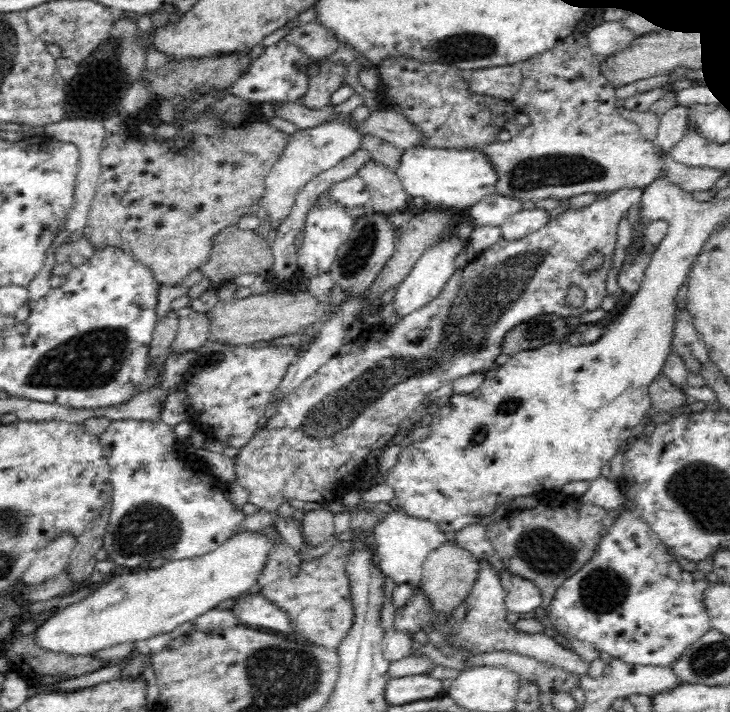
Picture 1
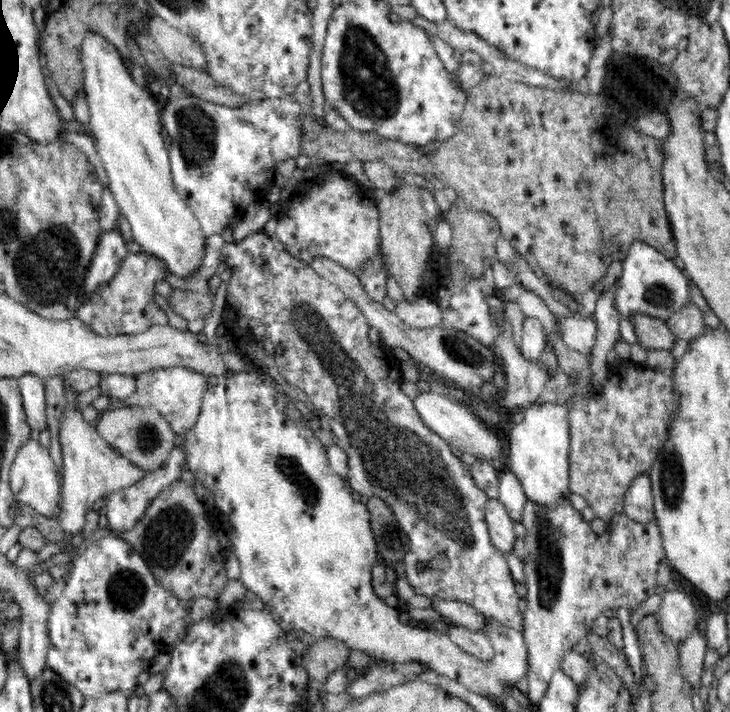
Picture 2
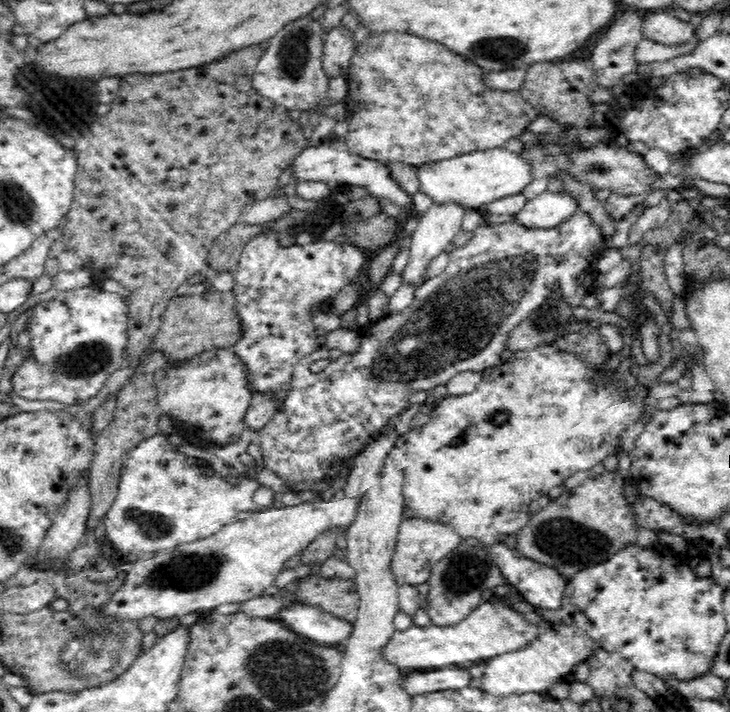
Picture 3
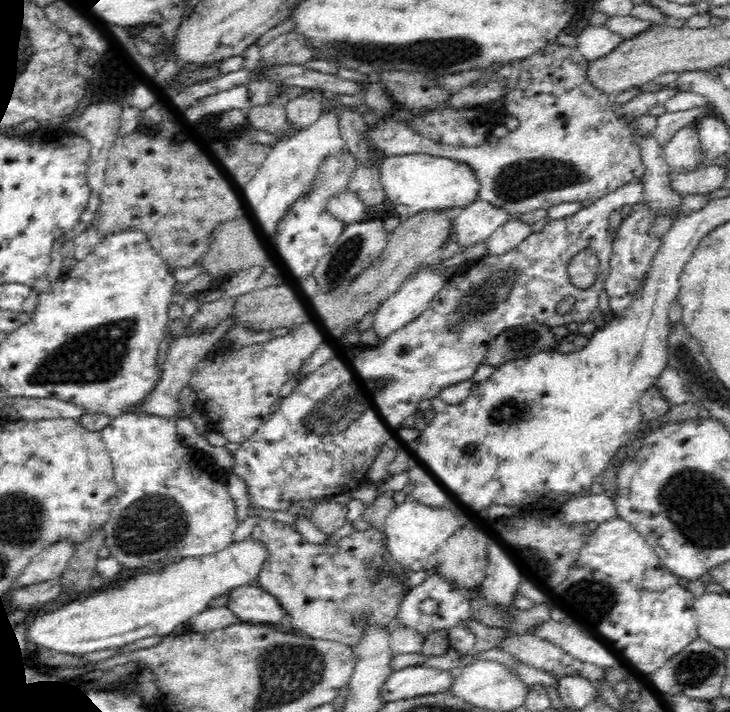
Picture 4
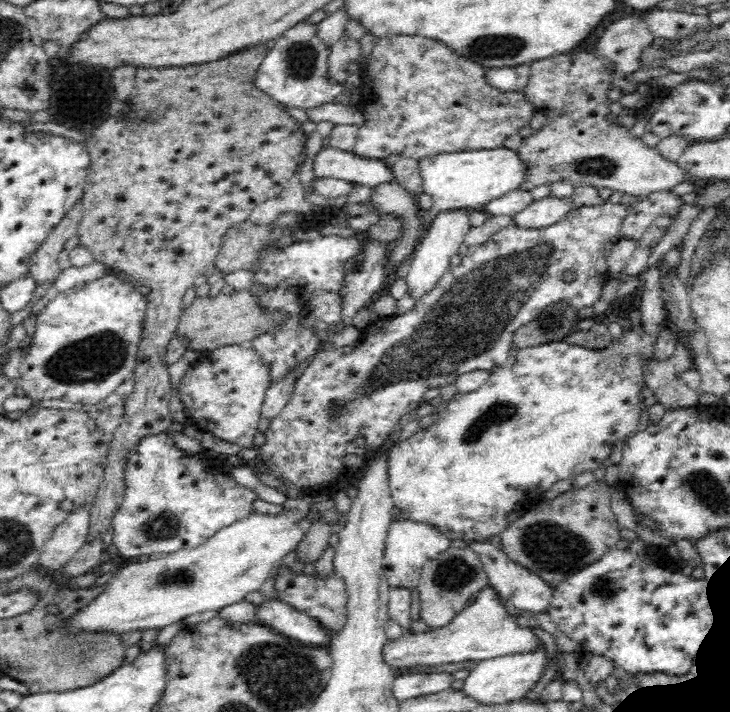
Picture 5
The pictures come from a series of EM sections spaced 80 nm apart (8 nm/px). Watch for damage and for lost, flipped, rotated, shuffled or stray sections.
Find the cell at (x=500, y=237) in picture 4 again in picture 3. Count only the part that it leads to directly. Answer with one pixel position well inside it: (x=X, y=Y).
(x=546, y=210)

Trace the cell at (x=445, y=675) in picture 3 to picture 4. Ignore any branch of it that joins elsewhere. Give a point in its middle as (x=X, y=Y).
(x=415, y=681)

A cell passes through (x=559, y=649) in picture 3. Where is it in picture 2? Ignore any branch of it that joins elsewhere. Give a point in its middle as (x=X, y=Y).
(x=32, y=481)

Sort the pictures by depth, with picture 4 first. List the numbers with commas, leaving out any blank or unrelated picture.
4, 1, 2, 5, 3

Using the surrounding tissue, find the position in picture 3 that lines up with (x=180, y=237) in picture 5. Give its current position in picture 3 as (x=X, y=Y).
(x=169, y=240)

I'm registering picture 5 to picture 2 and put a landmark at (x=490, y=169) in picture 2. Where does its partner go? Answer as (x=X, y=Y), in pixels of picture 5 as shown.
(x=175, y=235)

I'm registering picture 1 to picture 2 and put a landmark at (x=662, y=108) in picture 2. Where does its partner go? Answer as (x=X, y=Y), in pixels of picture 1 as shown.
(x=111, y=64)

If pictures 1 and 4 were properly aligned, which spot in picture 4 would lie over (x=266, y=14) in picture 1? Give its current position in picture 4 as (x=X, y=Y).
(x=258, y=21)

